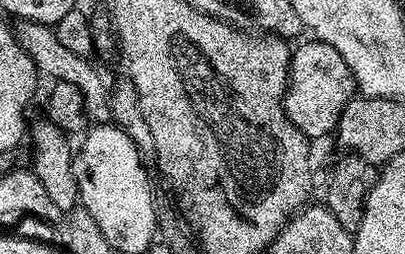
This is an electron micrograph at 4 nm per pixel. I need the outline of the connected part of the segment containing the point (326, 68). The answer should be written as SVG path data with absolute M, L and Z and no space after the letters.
M308 39L305 45L291 50L288 63L288 89L284 92L284 110L298 127L310 139L324 137L333 132L340 122L342 111L351 103L357 92L356 80L342 55L330 47L330 43L322 43Z

